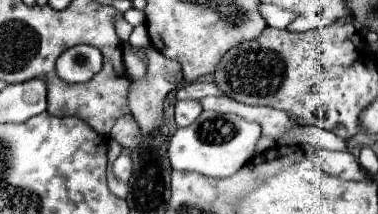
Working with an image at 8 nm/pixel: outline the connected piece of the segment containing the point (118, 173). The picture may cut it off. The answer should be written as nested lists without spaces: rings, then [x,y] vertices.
[[[120,155],[114,165],[112,165],[112,173],[116,179],[128,183],[130,181],[130,175],[132,175],[132,159],[126,157],[126,155]]]

